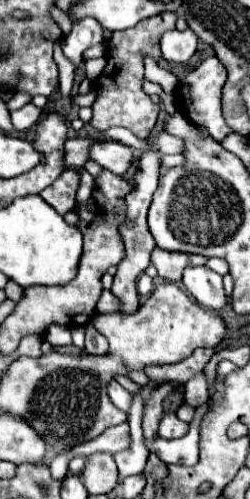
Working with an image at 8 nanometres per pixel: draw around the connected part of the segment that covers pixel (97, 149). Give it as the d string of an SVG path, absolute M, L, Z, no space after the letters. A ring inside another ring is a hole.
M103 141L103 143L93 143L89 149L89 159L99 163L101 167L109 169L111 173L123 175L129 165L133 163L135 155L131 147L123 145L117 141Z

